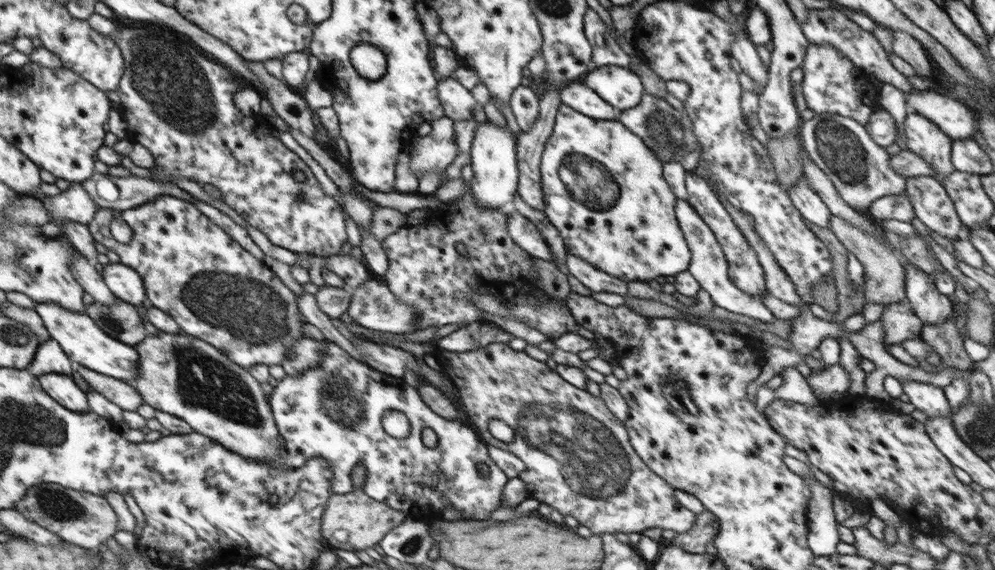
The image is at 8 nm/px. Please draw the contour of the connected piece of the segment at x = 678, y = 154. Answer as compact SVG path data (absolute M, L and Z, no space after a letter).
M648 93L642 95L640 104L634 108L619 111L616 120L644 141L644 146L654 152L654 156L663 164L679 160L682 156L694 152L699 143L693 134L689 115L685 116L671 107L664 98L658 98Z

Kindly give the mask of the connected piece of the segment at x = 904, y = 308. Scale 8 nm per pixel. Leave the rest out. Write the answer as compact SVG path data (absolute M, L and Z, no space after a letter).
M906 298L894 304L885 305L879 321L884 329L883 342L892 345L902 343L914 335L920 335L924 326L924 322L914 314Z

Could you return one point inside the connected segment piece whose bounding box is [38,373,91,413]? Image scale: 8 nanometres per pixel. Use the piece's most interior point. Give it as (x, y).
(61, 387)

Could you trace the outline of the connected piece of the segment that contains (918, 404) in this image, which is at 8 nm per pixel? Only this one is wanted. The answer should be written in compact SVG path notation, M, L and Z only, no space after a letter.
M905 380L901 383L906 396L909 396L909 402L914 404L916 410L922 410L929 418L951 414L950 404L944 395L943 387L916 380Z

